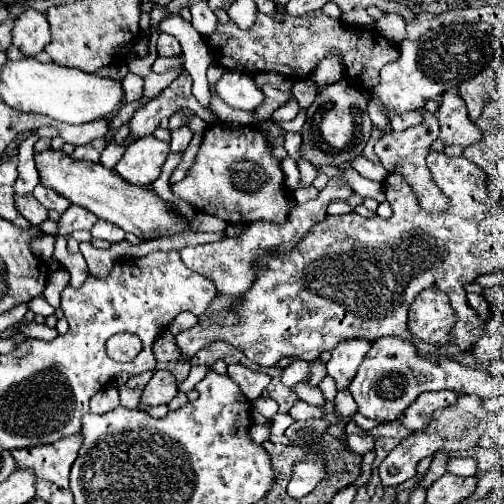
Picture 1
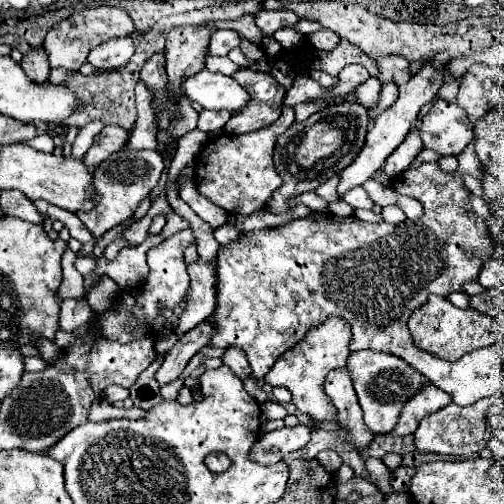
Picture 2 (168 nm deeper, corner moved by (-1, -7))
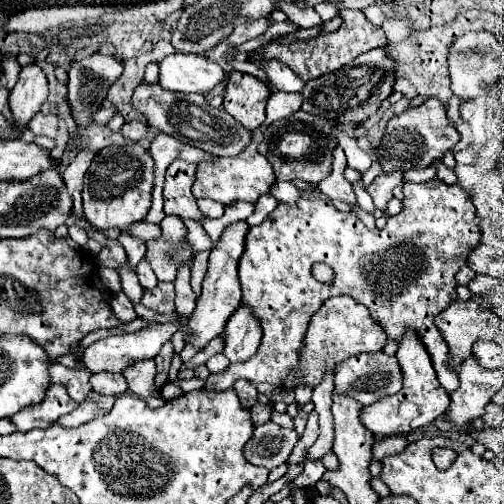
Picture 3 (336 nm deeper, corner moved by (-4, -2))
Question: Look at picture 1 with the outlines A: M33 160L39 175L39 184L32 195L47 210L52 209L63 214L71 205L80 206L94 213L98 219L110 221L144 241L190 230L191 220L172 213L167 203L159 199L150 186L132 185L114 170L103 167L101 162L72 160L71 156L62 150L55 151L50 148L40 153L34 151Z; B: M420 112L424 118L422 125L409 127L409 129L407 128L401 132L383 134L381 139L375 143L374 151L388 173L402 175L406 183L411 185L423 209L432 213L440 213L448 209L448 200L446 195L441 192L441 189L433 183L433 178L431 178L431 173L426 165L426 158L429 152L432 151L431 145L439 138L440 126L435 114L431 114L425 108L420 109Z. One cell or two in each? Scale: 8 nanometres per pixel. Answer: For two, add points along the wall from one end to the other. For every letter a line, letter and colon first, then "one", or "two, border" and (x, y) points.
A: two, border (39, 184), (41, 183), (64, 196), (72, 204)
B: one

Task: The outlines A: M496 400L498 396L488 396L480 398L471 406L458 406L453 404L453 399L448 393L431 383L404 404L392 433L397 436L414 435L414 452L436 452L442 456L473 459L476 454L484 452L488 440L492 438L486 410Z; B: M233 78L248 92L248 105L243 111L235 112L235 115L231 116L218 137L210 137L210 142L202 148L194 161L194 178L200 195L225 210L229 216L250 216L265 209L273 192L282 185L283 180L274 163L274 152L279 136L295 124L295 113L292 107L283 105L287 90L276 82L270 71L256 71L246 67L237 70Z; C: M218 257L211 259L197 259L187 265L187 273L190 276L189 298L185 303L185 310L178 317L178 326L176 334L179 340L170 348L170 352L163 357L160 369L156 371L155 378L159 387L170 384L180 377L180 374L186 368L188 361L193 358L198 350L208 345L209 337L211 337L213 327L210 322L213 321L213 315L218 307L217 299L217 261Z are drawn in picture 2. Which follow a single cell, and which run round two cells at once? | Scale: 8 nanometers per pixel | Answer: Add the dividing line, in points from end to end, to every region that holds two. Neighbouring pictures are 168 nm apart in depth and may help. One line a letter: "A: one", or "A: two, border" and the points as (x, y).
A: two, border (452, 403), (449, 402), (439, 410), (426, 415), (419, 422), (413, 434)
B: two, border (283, 105), (279, 115), (265, 127), (246, 133), (222, 132)
C: two, border (212, 317), (209, 316), (201, 323), (179, 335)

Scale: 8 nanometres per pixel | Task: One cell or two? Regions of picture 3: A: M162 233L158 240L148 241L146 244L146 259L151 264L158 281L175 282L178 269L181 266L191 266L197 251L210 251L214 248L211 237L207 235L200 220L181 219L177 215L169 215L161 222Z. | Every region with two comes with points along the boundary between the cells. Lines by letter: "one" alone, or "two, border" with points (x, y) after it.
A: two, border (184, 220), (187, 241), (196, 251)

